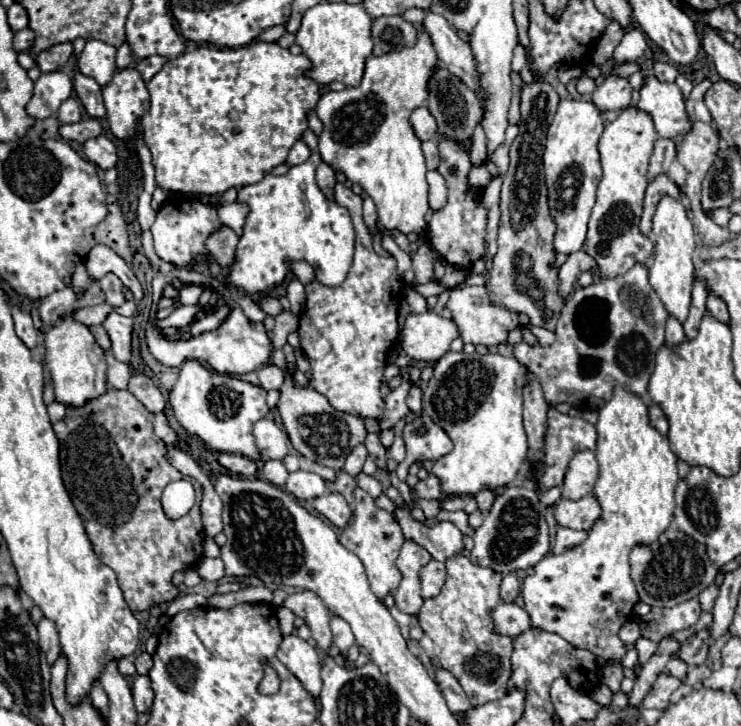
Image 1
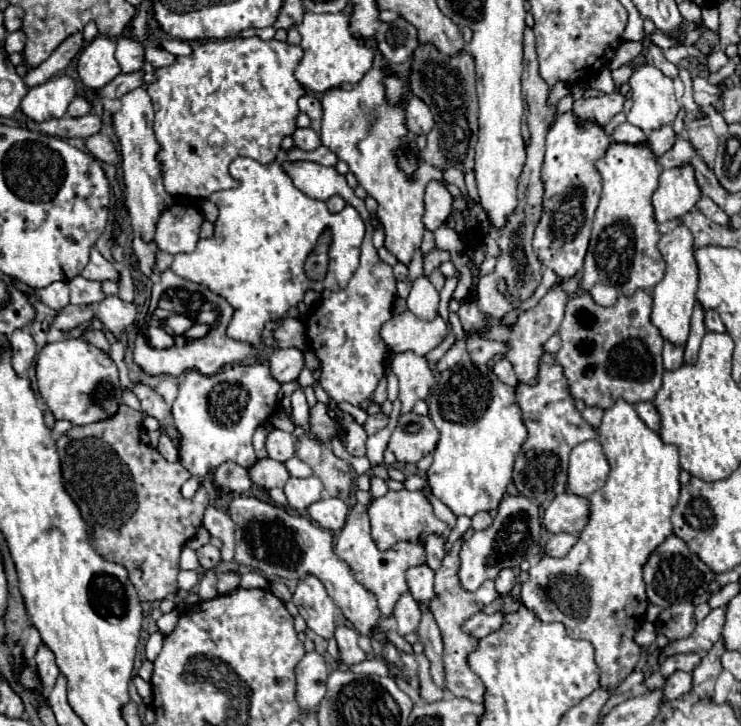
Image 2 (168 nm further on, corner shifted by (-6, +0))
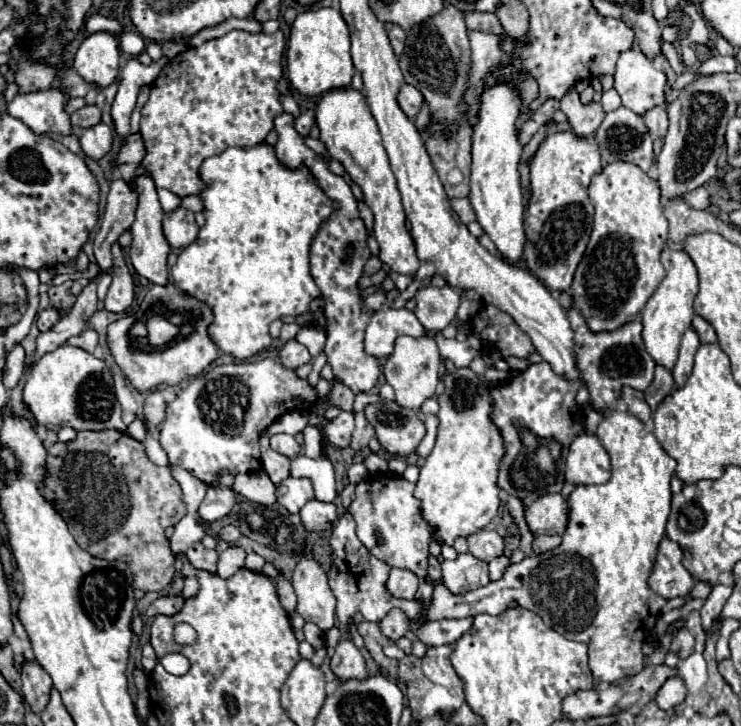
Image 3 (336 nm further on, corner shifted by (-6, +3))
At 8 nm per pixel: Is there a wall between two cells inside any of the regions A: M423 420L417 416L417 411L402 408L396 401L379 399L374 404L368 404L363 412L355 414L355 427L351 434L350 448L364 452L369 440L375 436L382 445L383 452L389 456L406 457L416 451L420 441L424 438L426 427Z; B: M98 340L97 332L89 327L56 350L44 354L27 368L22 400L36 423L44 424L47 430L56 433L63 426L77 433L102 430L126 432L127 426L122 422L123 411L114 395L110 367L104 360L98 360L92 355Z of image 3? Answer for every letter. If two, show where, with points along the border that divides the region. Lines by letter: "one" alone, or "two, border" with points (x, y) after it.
A: two, border (363, 412), (362, 415), (372, 426), (375, 435)
B: two, border (66, 343), (81, 347), (91, 353)

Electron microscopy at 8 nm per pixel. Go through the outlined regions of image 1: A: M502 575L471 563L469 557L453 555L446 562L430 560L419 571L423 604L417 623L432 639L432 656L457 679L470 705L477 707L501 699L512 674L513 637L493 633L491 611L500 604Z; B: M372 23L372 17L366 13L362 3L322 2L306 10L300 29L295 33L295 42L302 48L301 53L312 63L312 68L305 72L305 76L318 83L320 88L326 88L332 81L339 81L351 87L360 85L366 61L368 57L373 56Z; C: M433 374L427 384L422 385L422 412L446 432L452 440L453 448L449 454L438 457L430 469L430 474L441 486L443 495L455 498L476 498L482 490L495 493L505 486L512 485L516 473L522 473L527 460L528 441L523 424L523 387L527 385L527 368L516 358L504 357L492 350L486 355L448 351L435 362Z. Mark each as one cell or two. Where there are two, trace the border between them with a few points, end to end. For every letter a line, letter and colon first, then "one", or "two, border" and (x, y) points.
A: two, border (444, 562), (445, 579), (442, 588), (434, 596), (423, 599)
B: one
C: one

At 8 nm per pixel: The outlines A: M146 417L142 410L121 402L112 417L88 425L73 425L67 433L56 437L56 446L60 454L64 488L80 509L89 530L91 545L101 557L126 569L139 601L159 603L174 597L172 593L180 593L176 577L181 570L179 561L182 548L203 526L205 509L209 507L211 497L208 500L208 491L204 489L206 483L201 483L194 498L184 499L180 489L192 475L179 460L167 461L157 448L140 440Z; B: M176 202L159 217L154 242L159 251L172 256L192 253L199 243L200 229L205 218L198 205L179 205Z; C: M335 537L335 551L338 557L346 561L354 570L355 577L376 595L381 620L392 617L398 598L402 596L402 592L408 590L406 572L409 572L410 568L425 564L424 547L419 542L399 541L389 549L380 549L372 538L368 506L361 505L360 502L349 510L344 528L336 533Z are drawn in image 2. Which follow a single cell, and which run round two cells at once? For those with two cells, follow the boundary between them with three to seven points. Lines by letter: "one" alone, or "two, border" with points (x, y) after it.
A: one
B: one
C: one

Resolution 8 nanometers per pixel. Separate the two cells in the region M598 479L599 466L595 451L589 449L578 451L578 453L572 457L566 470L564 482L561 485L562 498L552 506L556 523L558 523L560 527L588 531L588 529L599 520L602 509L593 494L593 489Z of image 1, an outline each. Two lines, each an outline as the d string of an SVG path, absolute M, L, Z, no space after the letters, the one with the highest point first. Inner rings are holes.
M578 451L568 465L562 486L562 498L578 500L593 494L599 479L599 466L595 451Z
M594 494L578 500L560 498L552 507L556 523L560 527L575 530L588 531L599 520L602 513Z

